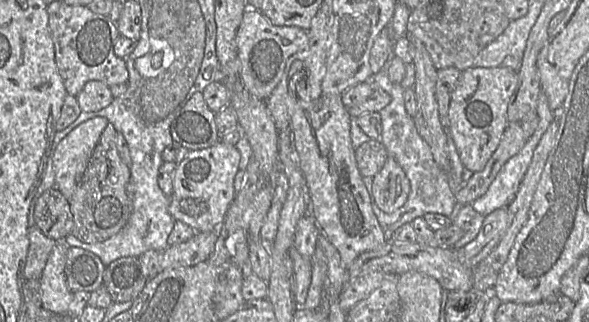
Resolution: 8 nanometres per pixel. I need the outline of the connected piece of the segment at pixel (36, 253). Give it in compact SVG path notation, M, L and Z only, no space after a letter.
M36 224L28 228L28 237L30 243L23 274L26 279L39 280L57 241L43 234Z

